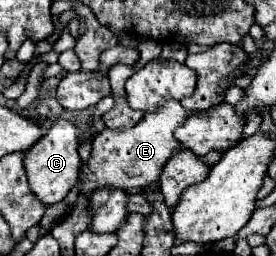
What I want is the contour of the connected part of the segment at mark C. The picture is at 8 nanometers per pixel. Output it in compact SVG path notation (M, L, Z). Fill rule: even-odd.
M59 119L29 149L29 159L25 159L25 169L29 171L29 187L33 187L35 195L45 205L59 203L69 193L69 189L77 183L79 169L81 169L81 157L77 153L79 143L81 143L79 127L75 123L71 123L71 121Z

